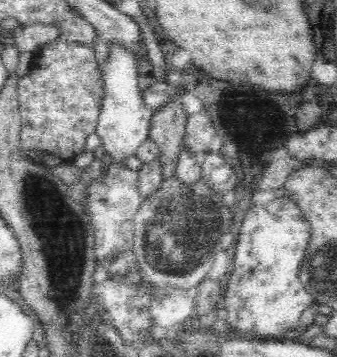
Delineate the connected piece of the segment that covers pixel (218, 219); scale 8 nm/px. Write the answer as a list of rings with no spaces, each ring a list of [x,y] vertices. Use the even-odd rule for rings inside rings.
[[[174,175],[172,179],[162,181],[154,194],[143,200],[141,209],[134,219],[133,252],[138,263],[139,281],[149,288],[172,286],[176,289],[192,289],[196,287],[197,294],[192,319],[215,312],[215,305],[220,295],[221,279],[209,279],[206,276],[214,265],[216,253],[221,251],[220,239],[223,230],[228,229],[234,218],[233,212],[227,210],[224,205],[222,196],[213,192],[215,191],[211,187],[201,181],[194,185],[182,185]]]

